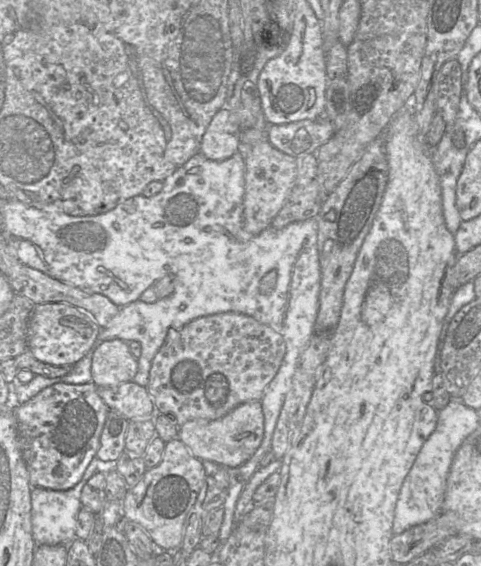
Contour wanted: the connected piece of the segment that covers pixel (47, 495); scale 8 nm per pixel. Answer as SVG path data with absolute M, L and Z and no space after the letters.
M94 456L86 468L81 480L68 490L50 490L35 487L31 491L31 523L32 535L36 546L68 545L76 538L77 515L82 507L80 497L86 482L98 472L99 459Z

